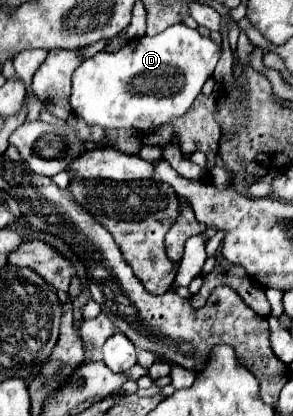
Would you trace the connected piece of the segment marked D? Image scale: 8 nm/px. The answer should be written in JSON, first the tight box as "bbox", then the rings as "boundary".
{"bbox":[72,24,222,134],"boundary":[[[174,24],[156,36],[142,36],[128,42],[118,52],[98,52],[96,56],[84,60],[72,74],[72,112],[82,116],[90,126],[102,126],[104,130],[128,128],[140,134],[148,134],[172,120],[184,116],[198,92],[202,90],[208,76],[212,76],[222,54],[222,46],[208,36],[200,36],[198,30],[186,24]]]}

